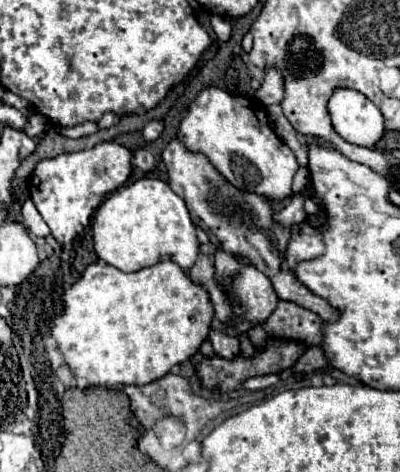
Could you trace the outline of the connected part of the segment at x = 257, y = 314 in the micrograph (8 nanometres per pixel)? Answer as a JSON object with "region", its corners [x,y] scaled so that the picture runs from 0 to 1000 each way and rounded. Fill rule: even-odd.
{"region":[[[555,530],[540,534],[540,559],[535,564],[540,564],[540,597],[545,597],[550,614],[560,619],[565,640],[580,653],[580,682],[585,682],[585,686],[540,682],[535,699],[550,699],[555,708],[595,716],[600,708],[620,703],[625,695],[660,686],[675,674],[675,665],[690,657],[690,644],[695,644],[695,627],[685,623],[685,610],[680,610],[670,585],[625,559],[595,555],[585,542],[575,542]]]}

